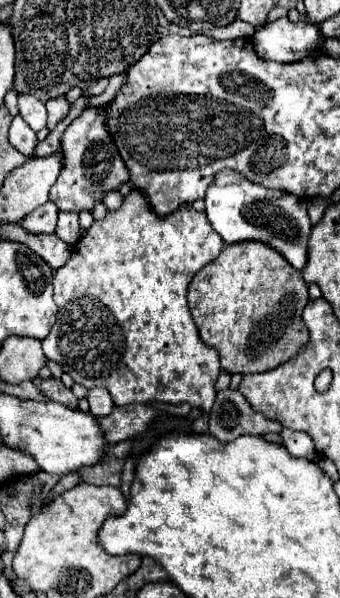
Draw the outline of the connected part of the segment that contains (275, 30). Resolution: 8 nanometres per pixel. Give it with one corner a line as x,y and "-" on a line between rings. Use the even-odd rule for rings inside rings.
279,18
275,22
263,24
255,36
253,46
257,56
275,62
297,62
323,46
323,36
319,28
307,24
305,20
291,22
289,18

